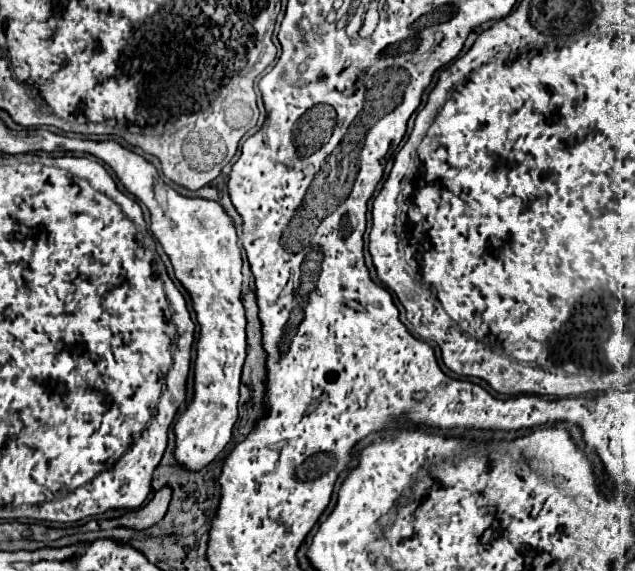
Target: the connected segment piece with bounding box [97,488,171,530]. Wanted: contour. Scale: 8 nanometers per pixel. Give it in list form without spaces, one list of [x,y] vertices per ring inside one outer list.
[[[161,488],[159,492],[155,492],[153,500],[147,506],[143,506],[139,510],[131,510],[117,520],[101,520],[101,522],[97,522],[97,530],[109,530],[109,528],[117,528],[117,526],[145,530],[145,528],[157,524],[165,516],[169,500],[171,500],[171,488]]]

